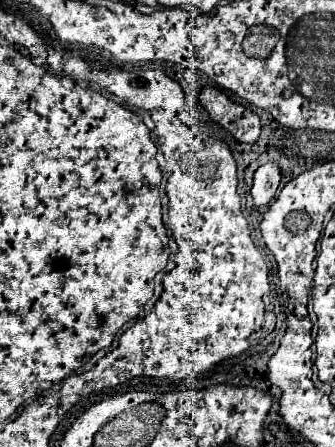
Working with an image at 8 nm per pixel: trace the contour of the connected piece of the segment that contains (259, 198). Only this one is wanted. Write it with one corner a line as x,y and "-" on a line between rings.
270,162
270,164
264,164
256,170
254,174
254,186
252,186
252,198
254,198
254,204
256,206
264,206
268,204
276,190
278,190
278,184
280,184
280,168
278,164

